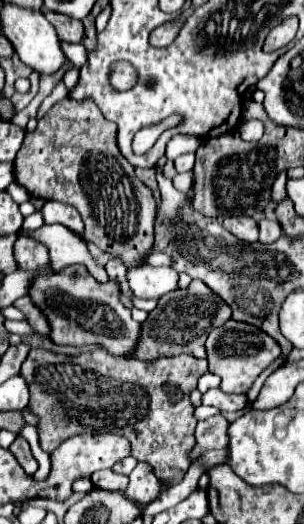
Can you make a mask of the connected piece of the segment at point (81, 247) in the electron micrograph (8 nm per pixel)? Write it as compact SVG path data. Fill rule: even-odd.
M43 224L41 228L27 232L27 230L19 230L19 236L31 236L37 242L43 242L49 250L49 268L53 272L69 266L69 264L85 264L89 268L89 272L99 280L99 282L107 282L107 272L103 270L103 266L97 266L95 260L89 256L87 252L87 244L75 236L69 228L65 228L63 224Z

